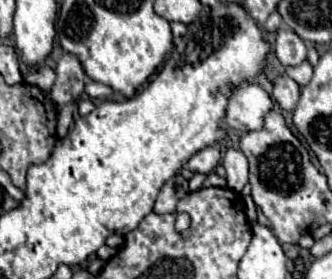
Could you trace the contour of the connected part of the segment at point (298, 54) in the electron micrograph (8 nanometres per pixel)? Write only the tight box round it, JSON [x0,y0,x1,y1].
[274,27,306,67]

